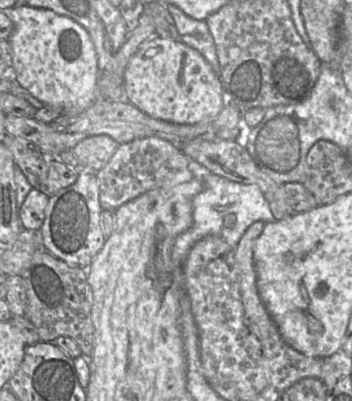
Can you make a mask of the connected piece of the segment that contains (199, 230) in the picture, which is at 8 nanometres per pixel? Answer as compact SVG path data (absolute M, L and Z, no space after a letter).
M204 169L193 172L194 177L201 180L203 190L192 201L193 224L191 228L180 234L174 243L173 261L176 266L184 266L185 259L192 246L208 235L217 235L229 245L236 248L247 228L256 221L278 221L273 216L269 203L256 184L243 184L229 180L223 176Z

